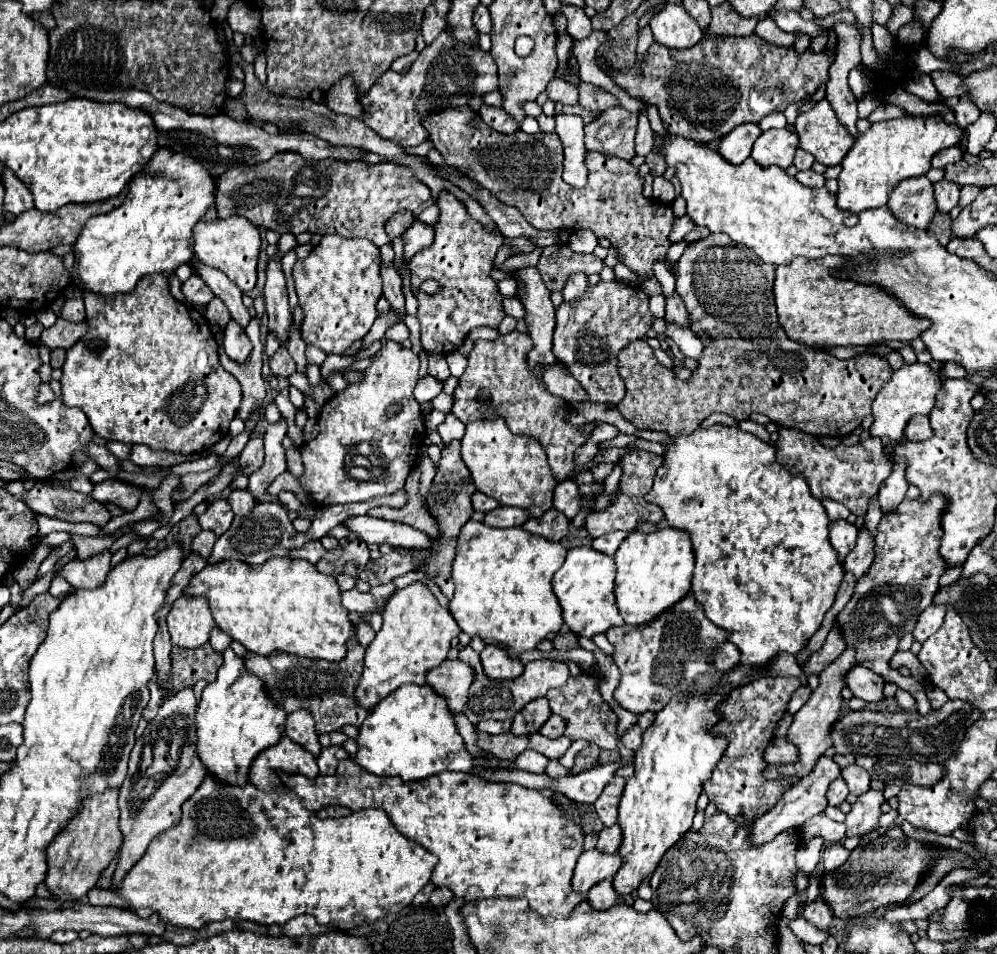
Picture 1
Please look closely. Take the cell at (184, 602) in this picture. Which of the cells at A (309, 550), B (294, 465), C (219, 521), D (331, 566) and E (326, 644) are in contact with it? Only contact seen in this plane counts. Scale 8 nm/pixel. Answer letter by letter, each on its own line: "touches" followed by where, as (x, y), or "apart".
A: apart
B: apart
C: apart
D: apart
E: touches (208, 604)

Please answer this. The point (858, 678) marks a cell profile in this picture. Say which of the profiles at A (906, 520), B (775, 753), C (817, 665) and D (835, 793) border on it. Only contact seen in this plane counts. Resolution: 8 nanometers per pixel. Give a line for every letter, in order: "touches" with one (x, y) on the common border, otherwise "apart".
A: touches (872, 671)
B: apart
C: apart
D: apart

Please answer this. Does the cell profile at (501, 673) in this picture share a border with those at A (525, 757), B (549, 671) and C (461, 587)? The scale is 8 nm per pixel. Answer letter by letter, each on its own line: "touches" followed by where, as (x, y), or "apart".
A: apart
B: touches (506, 678)
C: touches (510, 655)

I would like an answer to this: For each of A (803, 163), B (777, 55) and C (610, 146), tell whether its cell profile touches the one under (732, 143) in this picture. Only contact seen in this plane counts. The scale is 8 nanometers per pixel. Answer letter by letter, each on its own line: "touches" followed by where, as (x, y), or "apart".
A: apart
B: touches (735, 127)
C: apart

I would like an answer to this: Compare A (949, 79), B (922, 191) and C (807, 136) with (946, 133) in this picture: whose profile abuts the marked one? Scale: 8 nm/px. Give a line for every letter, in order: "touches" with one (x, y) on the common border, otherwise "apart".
A: apart
B: touches (900, 182)
C: touches (847, 151)

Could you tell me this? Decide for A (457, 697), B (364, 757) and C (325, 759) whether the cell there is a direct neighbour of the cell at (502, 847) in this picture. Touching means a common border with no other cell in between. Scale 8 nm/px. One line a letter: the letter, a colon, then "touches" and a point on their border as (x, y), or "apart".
A: apart
B: touches (402, 779)
C: touches (336, 768)

